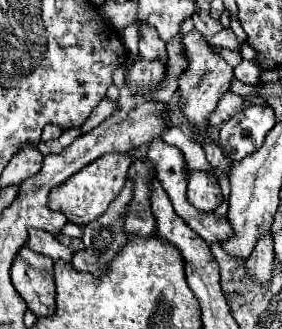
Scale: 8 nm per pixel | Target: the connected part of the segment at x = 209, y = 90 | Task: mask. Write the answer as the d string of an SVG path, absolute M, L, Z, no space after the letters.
M187 34L183 44L189 47L189 66L179 76L179 110L189 122L189 128L193 132L195 140L205 140L209 136L209 116L217 108L219 98L231 88L233 80L233 68L211 52L209 44L202 34Z

